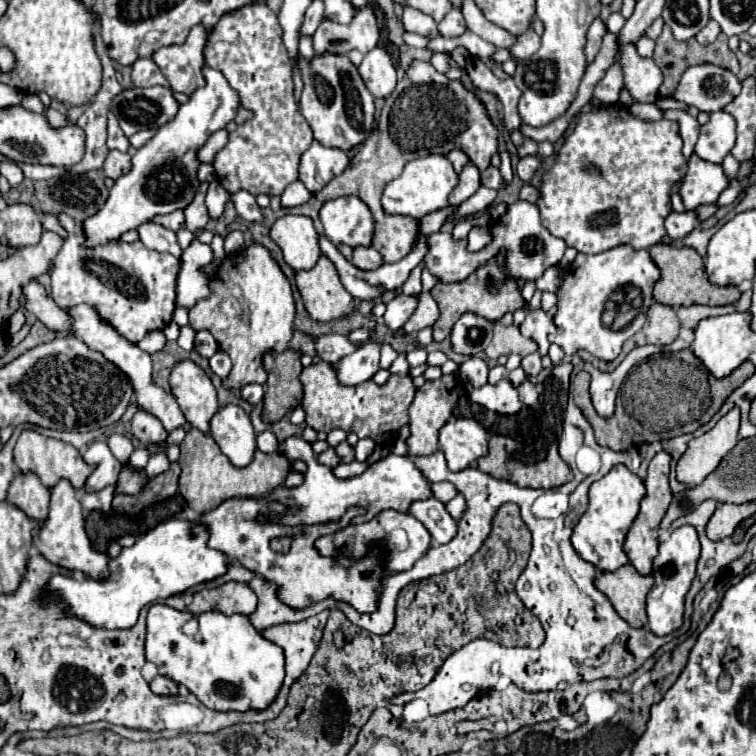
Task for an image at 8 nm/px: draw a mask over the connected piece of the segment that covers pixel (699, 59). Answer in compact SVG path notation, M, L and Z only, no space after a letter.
M664 27L662 35L656 39L654 61L656 61L656 65L658 65L658 67L662 69L662 73L664 73L664 83L662 83L662 87L660 87L660 97L672 97L672 93L674 93L674 89L676 89L676 85L678 85L682 73L684 73L684 69L690 67L690 65L714 63L714 65L720 65L720 67L730 69L732 73L738 73L738 59L736 59L736 55L730 51L730 47L728 47L728 37L726 37L724 33L720 33L714 43L710 43L710 45L700 45L694 37L688 39L688 41L676 41L676 39L672 37L670 29Z

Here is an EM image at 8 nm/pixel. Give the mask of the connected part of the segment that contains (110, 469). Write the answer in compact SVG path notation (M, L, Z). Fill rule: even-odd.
M92 443L86 449L84 459L88 465L94 465L94 469L86 481L88 491L100 491L118 481L122 463L112 455L112 451L106 443Z

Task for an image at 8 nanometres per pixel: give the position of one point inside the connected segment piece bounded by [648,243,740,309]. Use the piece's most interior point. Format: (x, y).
(683, 281)

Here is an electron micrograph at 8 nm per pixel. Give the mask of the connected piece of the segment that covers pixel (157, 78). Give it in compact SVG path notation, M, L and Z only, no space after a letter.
M144 57L132 65L130 81L132 81L132 87L152 87L152 85L168 87L168 81L160 73L158 65L152 59L144 59Z

